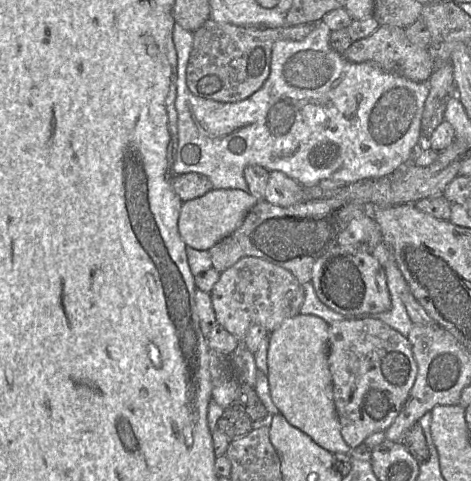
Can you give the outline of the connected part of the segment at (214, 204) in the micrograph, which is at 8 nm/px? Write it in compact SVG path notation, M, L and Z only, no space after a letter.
M213 189L201 197L183 202L178 218L180 237L186 246L196 250L208 251L241 225L245 216L257 201L257 198L249 191Z

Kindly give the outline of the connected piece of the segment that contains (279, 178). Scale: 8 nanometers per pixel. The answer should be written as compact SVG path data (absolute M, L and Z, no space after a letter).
M280 171L269 172L263 200L282 207L306 202L303 186Z

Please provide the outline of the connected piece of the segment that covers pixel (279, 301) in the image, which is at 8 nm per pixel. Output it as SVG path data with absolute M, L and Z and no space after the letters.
M248 256L220 273L210 296L217 323L242 342L252 324L262 325L269 336L286 319L298 315L304 301L304 290L290 271Z

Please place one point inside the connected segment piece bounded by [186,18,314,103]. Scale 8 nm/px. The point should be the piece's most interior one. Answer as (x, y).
(228, 63)

